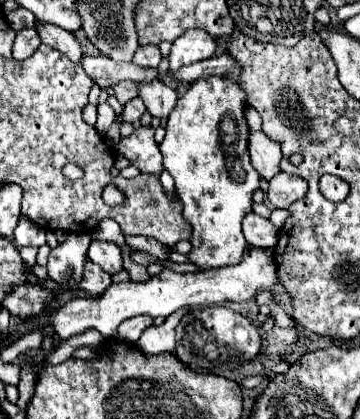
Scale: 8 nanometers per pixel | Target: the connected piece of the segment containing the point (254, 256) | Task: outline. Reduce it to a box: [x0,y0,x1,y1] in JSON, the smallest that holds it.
[40,249,278,339]

